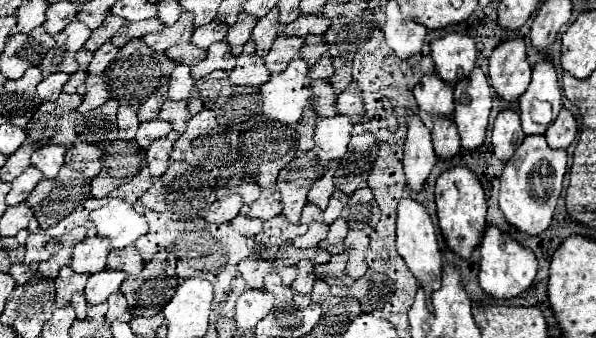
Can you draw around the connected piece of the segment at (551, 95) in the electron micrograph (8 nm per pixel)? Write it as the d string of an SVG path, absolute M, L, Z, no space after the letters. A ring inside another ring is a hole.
M541 59L533 67L533 79L529 83L529 89L519 97L519 111L521 111L521 125L527 135L531 133L545 133L547 125L535 123L531 109L533 101L549 101L553 111L561 109L561 87L559 87L559 77L555 71L555 65L551 59Z

